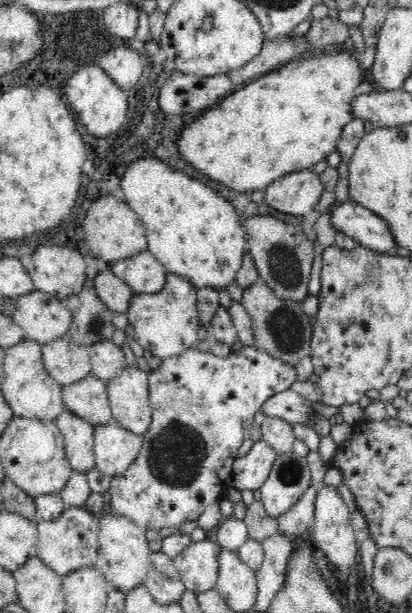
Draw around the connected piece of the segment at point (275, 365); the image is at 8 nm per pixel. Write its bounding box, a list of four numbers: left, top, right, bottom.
[110,344,296,531]

